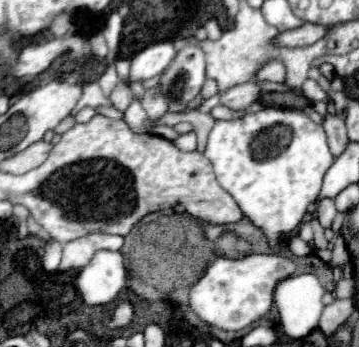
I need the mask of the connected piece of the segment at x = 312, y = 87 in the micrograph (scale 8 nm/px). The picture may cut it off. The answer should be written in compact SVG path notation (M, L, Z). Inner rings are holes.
M307 79L305 83L303 83L303 95L311 101L311 103L315 103L315 101L327 101L329 99L329 95L321 89L321 85L317 83L317 81L313 81L313 79Z

